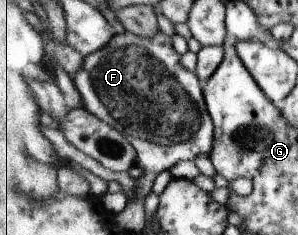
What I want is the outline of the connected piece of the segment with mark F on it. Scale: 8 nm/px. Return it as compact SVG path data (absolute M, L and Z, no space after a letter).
M125 30L111 38L104 48L85 56L84 68L72 81L85 109L126 135L137 150L138 165L143 169L136 188L138 198L144 200L152 192L152 184L160 172L170 170L180 161L194 162L198 154L207 157L212 154L216 138L215 124L206 104L204 82L195 71L190 72L182 64L182 54L178 54L168 34L160 31L156 36L146 38Z

